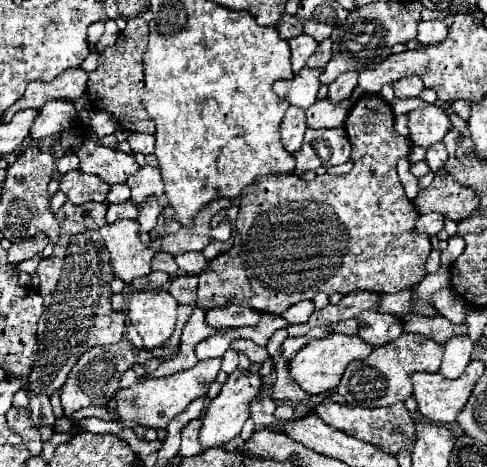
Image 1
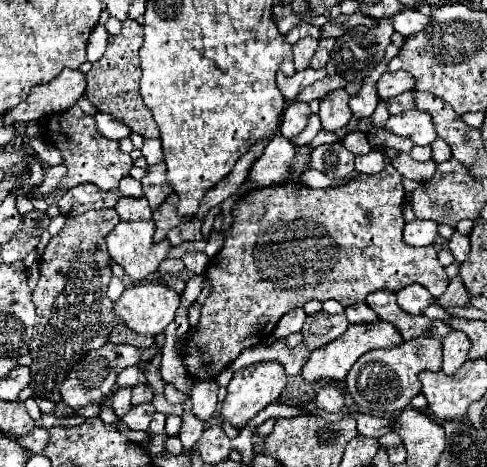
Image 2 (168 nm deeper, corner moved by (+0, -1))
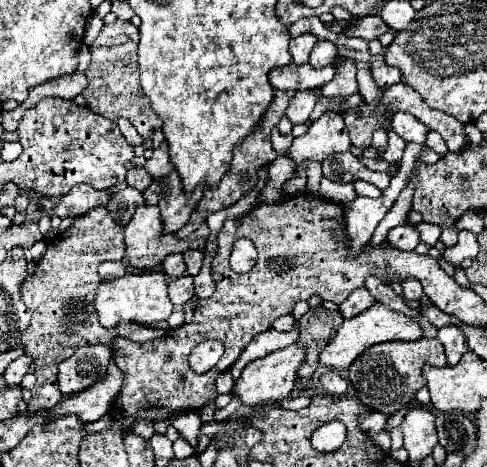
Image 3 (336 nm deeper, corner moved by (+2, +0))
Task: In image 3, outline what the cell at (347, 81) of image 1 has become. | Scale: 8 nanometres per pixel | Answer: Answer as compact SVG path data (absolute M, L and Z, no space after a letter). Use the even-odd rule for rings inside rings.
M323 113L305 135L297 137L289 147L287 155L295 161L295 175L285 183L285 195L297 195L307 187L307 169L305 161L323 163L333 153L349 151L351 141L345 131L345 123L341 115Z

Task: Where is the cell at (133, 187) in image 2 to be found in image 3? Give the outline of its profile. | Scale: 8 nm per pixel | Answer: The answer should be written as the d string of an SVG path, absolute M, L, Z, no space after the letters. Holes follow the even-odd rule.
M131 167L127 171L127 185L135 187L137 191L145 191L149 183L151 183L151 175L145 171L145 167Z

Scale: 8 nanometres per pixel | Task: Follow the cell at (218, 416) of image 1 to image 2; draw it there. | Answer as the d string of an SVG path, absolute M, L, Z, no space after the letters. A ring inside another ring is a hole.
M263 362L263 364L253 364L237 370L227 386L227 398L221 402L219 408L219 420L223 424L231 424L233 428L243 428L255 414L265 408L267 404L275 402L285 388L287 376L283 372L283 366L277 362Z

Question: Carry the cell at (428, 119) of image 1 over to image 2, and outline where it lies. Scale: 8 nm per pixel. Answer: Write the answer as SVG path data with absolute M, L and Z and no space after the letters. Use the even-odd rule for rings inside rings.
M417 108L401 112L397 116L389 116L385 128L389 132L393 130L399 136L407 136L417 146L427 146L437 138L435 124L433 124L429 112L423 112Z

